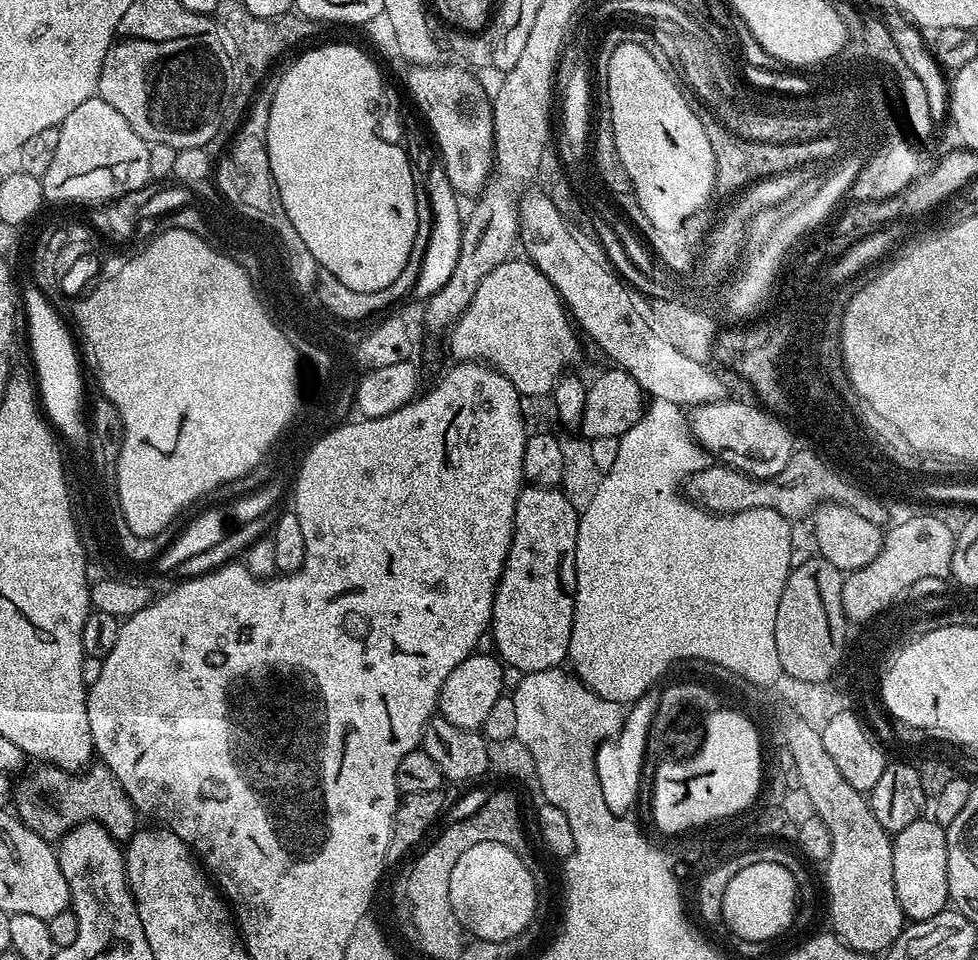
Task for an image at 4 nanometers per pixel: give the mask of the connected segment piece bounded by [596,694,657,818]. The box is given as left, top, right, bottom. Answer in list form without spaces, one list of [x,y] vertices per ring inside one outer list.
[[[649,694],[627,709],[621,732],[611,742],[599,747],[596,754],[596,773],[602,786],[602,798],[615,816],[624,818],[640,796],[640,775],[644,772],[644,751],[650,748],[648,731],[656,717],[657,697]]]

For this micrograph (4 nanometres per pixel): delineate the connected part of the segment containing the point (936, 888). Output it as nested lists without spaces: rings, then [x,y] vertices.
[[[921,818],[910,822],[906,830],[895,833],[892,842],[894,890],[909,921],[926,920],[949,907],[948,833],[935,819]]]

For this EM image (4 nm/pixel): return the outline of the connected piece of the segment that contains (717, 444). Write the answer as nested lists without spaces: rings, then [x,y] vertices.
[[[731,398],[714,404],[697,404],[690,412],[690,427],[696,443],[705,453],[712,455],[713,452],[716,455],[713,457],[719,463],[730,464],[758,480],[768,480],[786,470],[786,462],[790,462],[794,451],[792,432],[779,415],[771,416],[770,413],[755,408],[760,406],[752,404],[743,404],[742,401]]]

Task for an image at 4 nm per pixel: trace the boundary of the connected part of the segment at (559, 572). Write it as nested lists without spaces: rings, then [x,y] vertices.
[[[524,486],[520,489],[520,497],[516,499],[516,513],[512,523],[512,545],[508,547],[508,557],[504,563],[504,573],[500,575],[500,585],[496,587],[494,594],[494,606],[492,607],[492,622],[490,625],[490,640],[496,643],[495,651],[499,659],[507,667],[516,668],[522,673],[537,672],[538,670],[550,670],[561,667],[568,660],[568,647],[570,646],[570,634],[574,622],[574,581],[576,578],[576,543],[578,542],[578,522],[580,517],[578,511],[562,493],[559,487],[555,488],[533,488]]]

